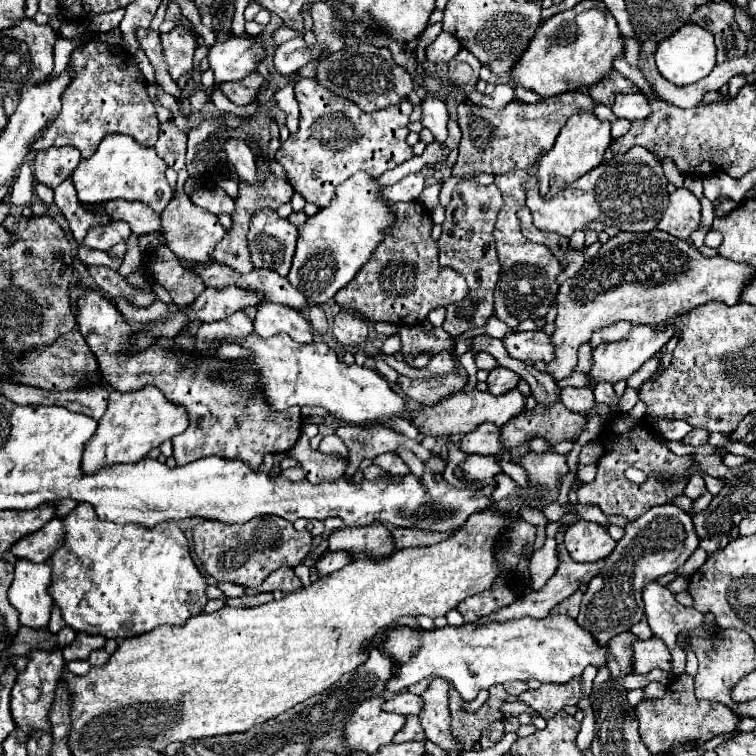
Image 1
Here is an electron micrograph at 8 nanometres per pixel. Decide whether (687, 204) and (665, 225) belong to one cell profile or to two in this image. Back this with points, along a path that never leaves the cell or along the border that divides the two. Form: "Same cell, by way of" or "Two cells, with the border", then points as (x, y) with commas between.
Same cell, by way of (671, 212)

